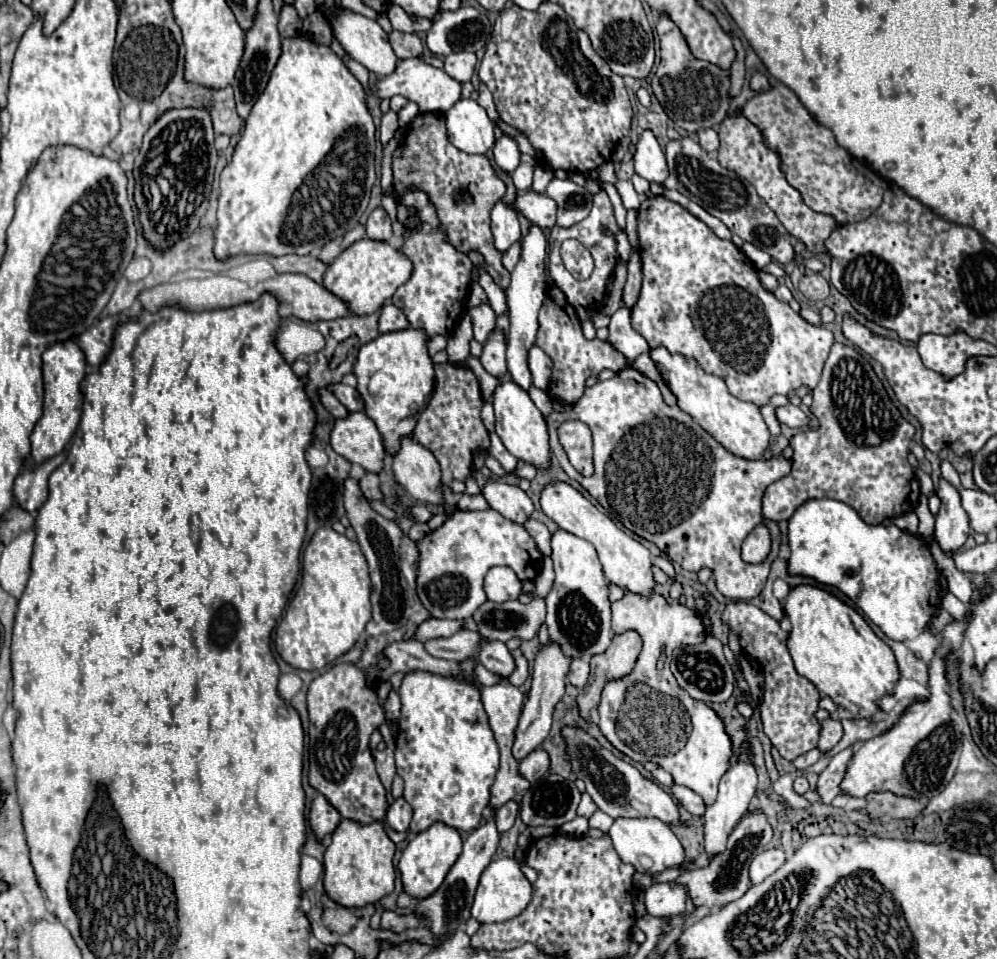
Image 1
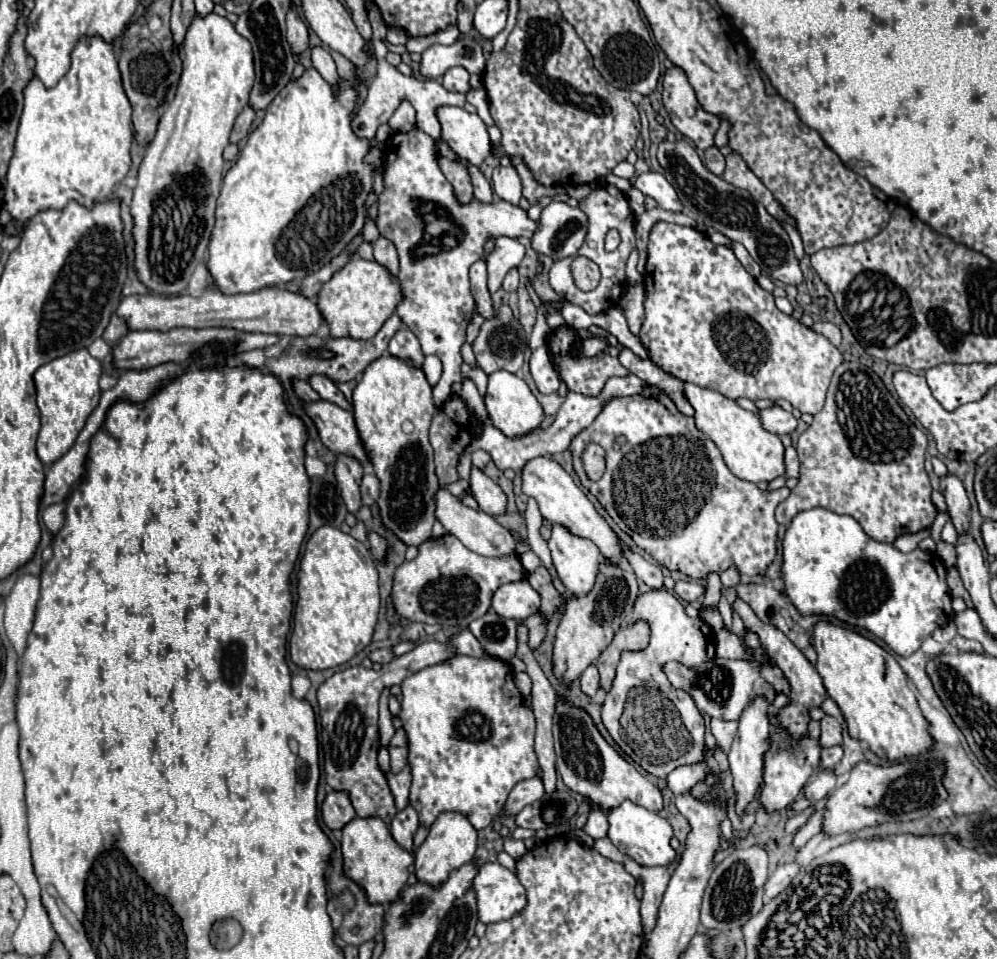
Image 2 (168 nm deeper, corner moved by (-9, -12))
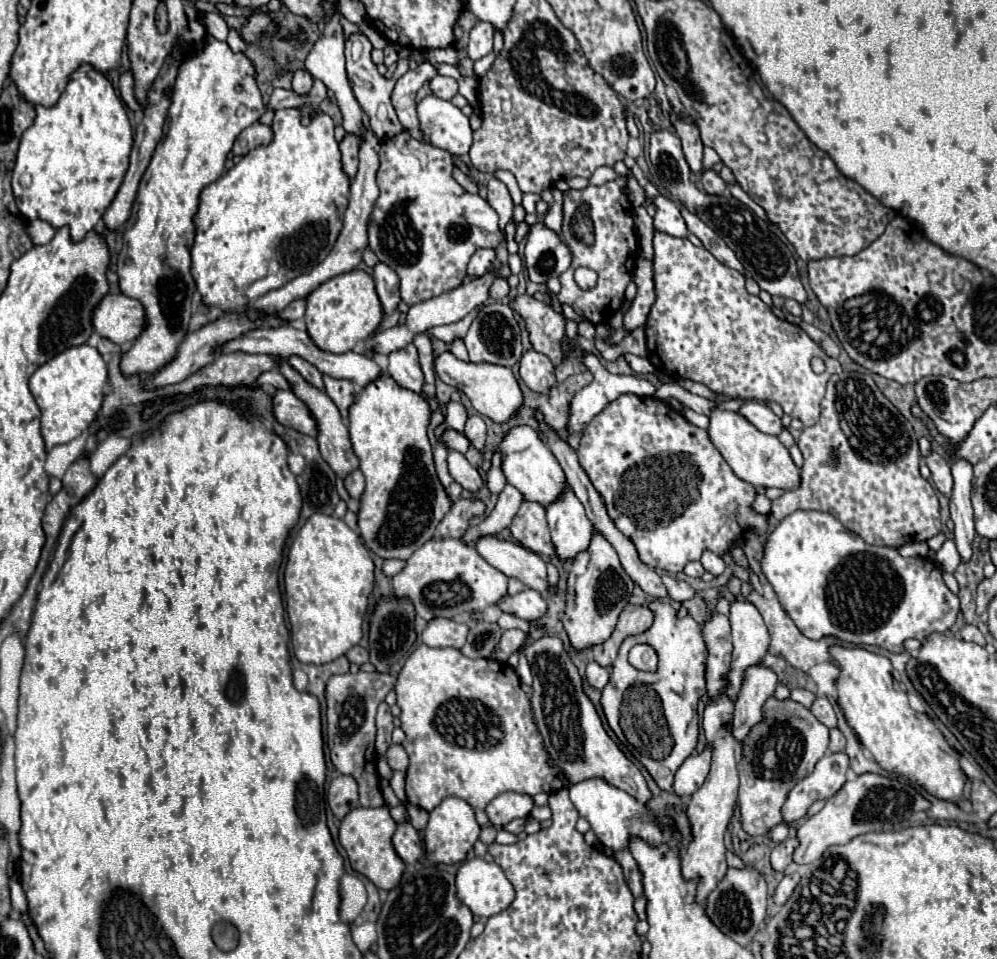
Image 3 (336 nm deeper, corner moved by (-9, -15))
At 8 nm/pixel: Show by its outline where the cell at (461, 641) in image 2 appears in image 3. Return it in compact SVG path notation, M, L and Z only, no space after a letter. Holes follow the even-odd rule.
M433 618L427 622L425 630L421 632L423 644L431 648L461 648L465 644L465 626L463 622L445 620L445 618Z

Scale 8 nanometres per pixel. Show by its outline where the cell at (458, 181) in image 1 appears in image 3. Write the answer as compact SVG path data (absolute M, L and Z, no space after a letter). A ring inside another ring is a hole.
M457 166L453 168L453 178L455 178L467 192L477 192L477 184L475 184L465 172L461 172Z

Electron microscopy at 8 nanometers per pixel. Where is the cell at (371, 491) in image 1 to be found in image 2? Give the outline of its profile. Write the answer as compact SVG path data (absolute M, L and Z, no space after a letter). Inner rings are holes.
M367 473L361 481L361 497L363 505L373 505L379 499L379 479L375 473Z

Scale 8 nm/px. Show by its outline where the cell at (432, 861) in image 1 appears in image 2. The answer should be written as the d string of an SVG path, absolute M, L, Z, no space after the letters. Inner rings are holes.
M441 813L437 821L431 825L425 843L415 853L415 875L419 883L427 883L431 887L441 887L451 871L457 871L465 863L469 863L477 849L477 831L461 813Z

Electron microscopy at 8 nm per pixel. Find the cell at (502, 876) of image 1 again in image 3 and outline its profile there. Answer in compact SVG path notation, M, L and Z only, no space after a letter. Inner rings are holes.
M469 858L459 864L455 874L457 896L475 916L489 918L499 914L515 898L511 882L495 862Z

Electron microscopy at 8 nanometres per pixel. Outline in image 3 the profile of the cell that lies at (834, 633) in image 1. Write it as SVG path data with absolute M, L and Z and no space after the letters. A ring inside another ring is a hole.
M831 648L831 658L839 666L841 676L837 680L837 694L839 694L839 706L847 718L847 724L853 728L853 732L859 736L863 748L869 750L869 754L875 758L875 762L893 774L901 774L909 778L911 782L917 782L919 786L925 786L927 792L933 796L947 800L947 802L959 802L963 800L963 786L965 786L965 774L959 766L959 754L947 744L941 730L935 726L935 722L927 714L919 714L909 706L907 694L899 690L891 676L891 662L885 656L867 652L863 648Z

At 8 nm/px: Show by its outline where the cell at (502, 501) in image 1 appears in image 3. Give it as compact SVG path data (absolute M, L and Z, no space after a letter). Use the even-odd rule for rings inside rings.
M451 450L447 456L447 466L449 466L449 474L455 478L457 484L461 484L465 490L469 492L477 492L481 488L481 476L479 472L467 462L467 458L461 452Z

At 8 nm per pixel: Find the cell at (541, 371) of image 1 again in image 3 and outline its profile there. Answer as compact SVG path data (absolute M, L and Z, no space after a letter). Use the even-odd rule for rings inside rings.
M527 350L519 360L519 376L533 392L547 394L555 384L555 366L547 356Z

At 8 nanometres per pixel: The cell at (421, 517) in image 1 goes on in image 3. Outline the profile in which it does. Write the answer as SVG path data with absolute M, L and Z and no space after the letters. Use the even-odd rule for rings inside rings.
M387 374L379 376L379 380L363 388L349 408L351 444L355 456L359 458L359 470L365 476L365 490L359 498L361 506L357 512L357 526L365 546L383 560L387 558L407 560L419 546L433 538L439 520L449 512L453 504L435 472L433 448L427 438L429 418L431 418L429 404L419 394L399 388L395 380L391 380L391 376Z

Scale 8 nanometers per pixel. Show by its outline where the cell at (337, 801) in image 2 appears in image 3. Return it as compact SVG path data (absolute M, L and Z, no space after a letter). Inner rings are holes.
M339 774L331 780L327 802L337 818L343 818L351 808L359 806L359 794L357 794L357 782L353 776Z

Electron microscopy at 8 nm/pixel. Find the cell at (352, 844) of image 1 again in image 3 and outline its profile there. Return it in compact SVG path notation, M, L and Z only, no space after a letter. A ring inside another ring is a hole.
M387 806L353 808L349 814L345 814L339 826L339 842L345 848L353 870L361 872L377 888L383 888L383 890L395 888L395 884L399 884L399 876L405 872L405 864L403 860L399 860L391 844L391 836L395 834L395 830L397 830L397 822L391 818Z

